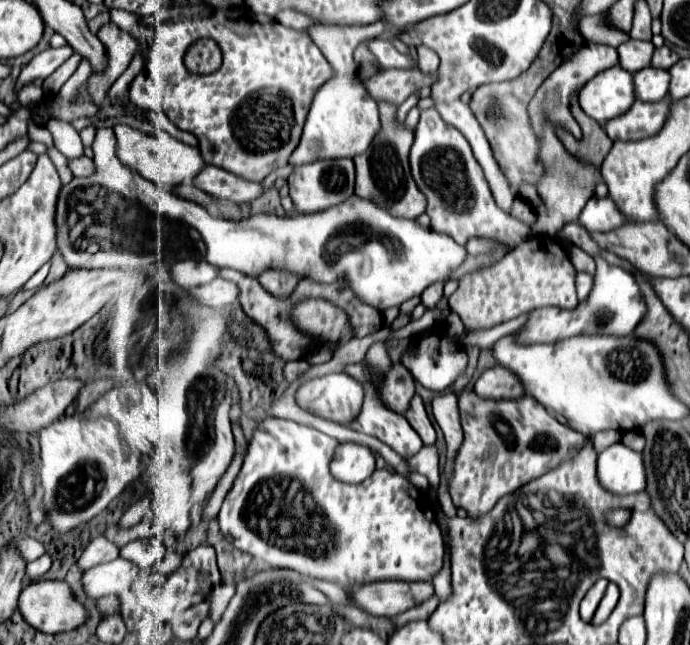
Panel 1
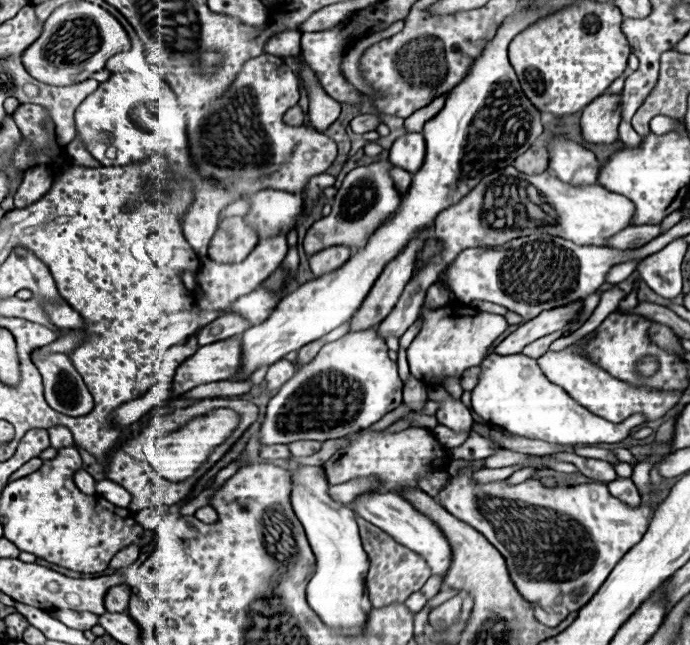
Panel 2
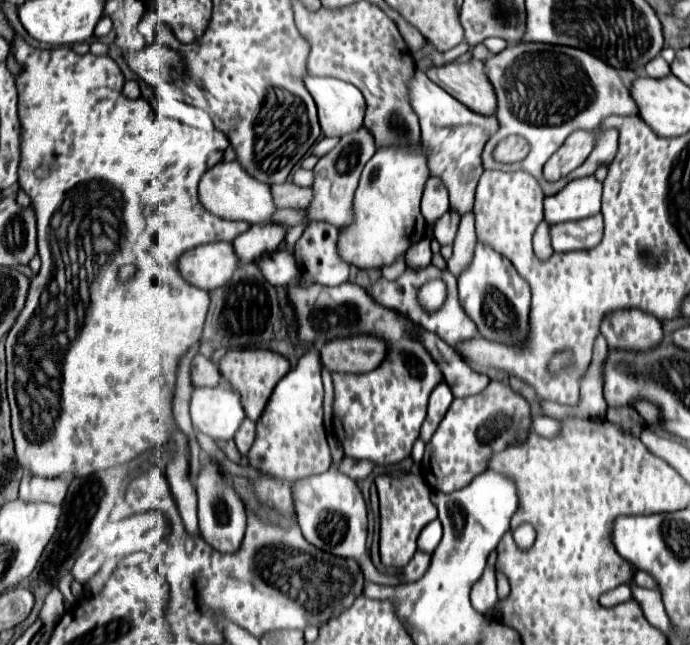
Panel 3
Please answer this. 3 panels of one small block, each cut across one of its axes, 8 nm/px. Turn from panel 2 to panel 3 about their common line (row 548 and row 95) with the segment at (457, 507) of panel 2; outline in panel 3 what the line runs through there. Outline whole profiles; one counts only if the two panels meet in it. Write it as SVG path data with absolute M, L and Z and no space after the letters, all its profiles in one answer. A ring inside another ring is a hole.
M520 42L516 46L506 46L500 54L494 54L486 60L486 74L498 96L496 118L500 130L486 144L482 160L486 170L524 170L532 174L546 196L560 192L568 182L584 176L592 176L598 166L608 166L618 152L618 130L606 130L602 134L602 144L598 144L588 156L588 160L570 176L548 182L542 176L546 160L564 144L566 136L574 130L594 130L606 116L636 116L638 108L630 96L632 78L636 74L626 68L612 68L600 58L570 46L552 46L536 42ZM510 134L526 138L532 146L526 160L516 164L500 164L492 158L492 152L500 140Z

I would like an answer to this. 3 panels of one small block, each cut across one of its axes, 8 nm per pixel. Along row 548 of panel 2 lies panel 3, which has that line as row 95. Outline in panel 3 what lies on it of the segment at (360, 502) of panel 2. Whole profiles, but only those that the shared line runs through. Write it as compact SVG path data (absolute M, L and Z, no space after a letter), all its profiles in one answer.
M416 70L414 80L410 80L410 102L414 112L420 116L422 126L422 144L424 156L428 160L430 176L442 180L450 194L450 208L454 208L460 216L472 210L474 190L478 178L482 176L482 150L486 142L498 132L496 116L482 116L468 110L464 104L456 102L446 90L434 84L426 72Z

